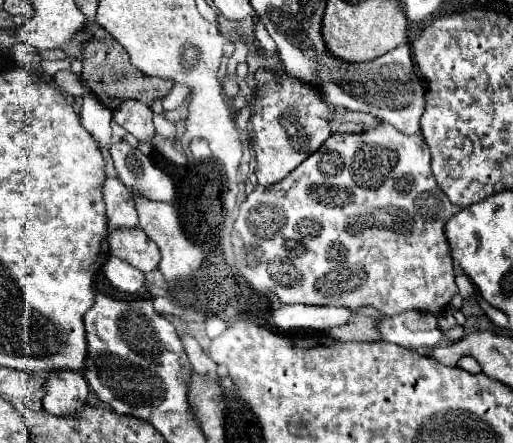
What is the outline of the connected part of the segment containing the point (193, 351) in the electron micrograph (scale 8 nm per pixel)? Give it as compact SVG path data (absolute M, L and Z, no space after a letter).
M183 334L183 336L181 336L181 342L183 342L183 348L185 348L185 352L187 352L187 358L189 358L193 370L199 372L199 374L209 374L211 380L217 382L217 372L215 372L217 366L215 366L215 362L209 360L209 356L201 350L199 342L197 342L193 336L189 336L189 334Z

